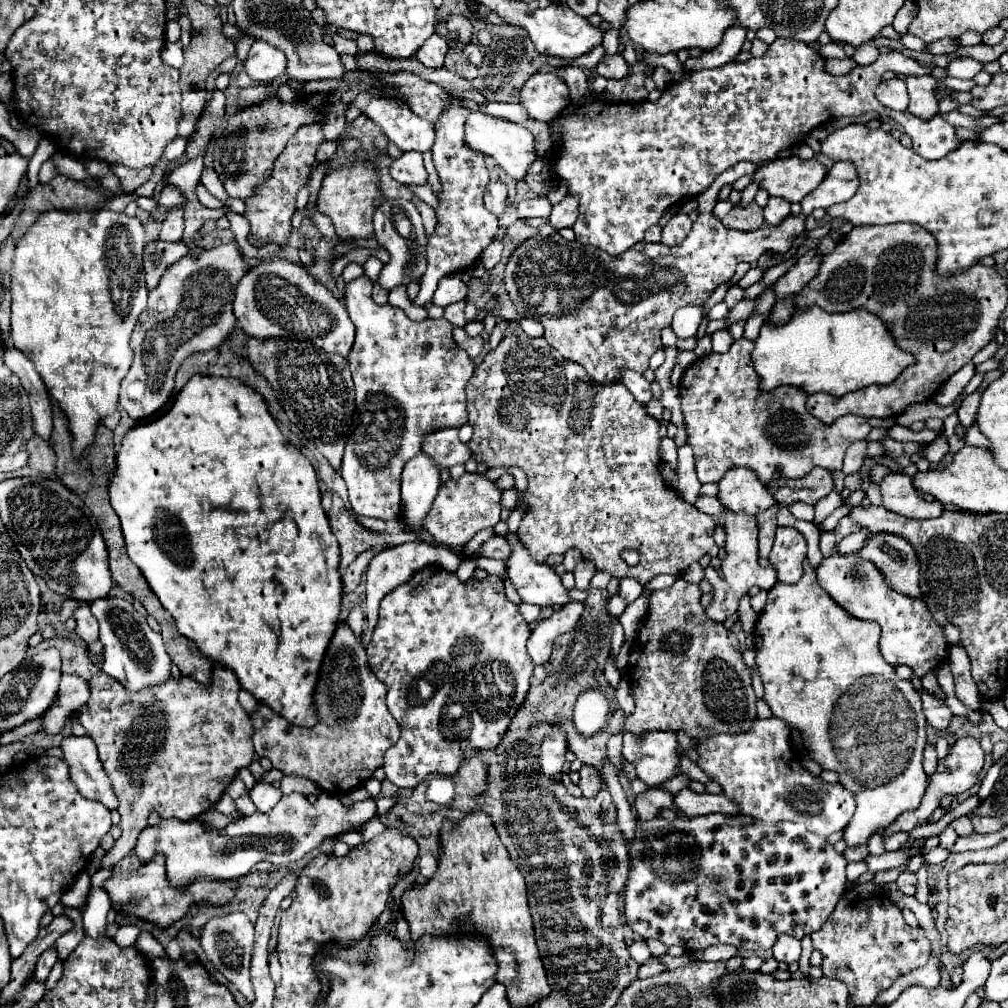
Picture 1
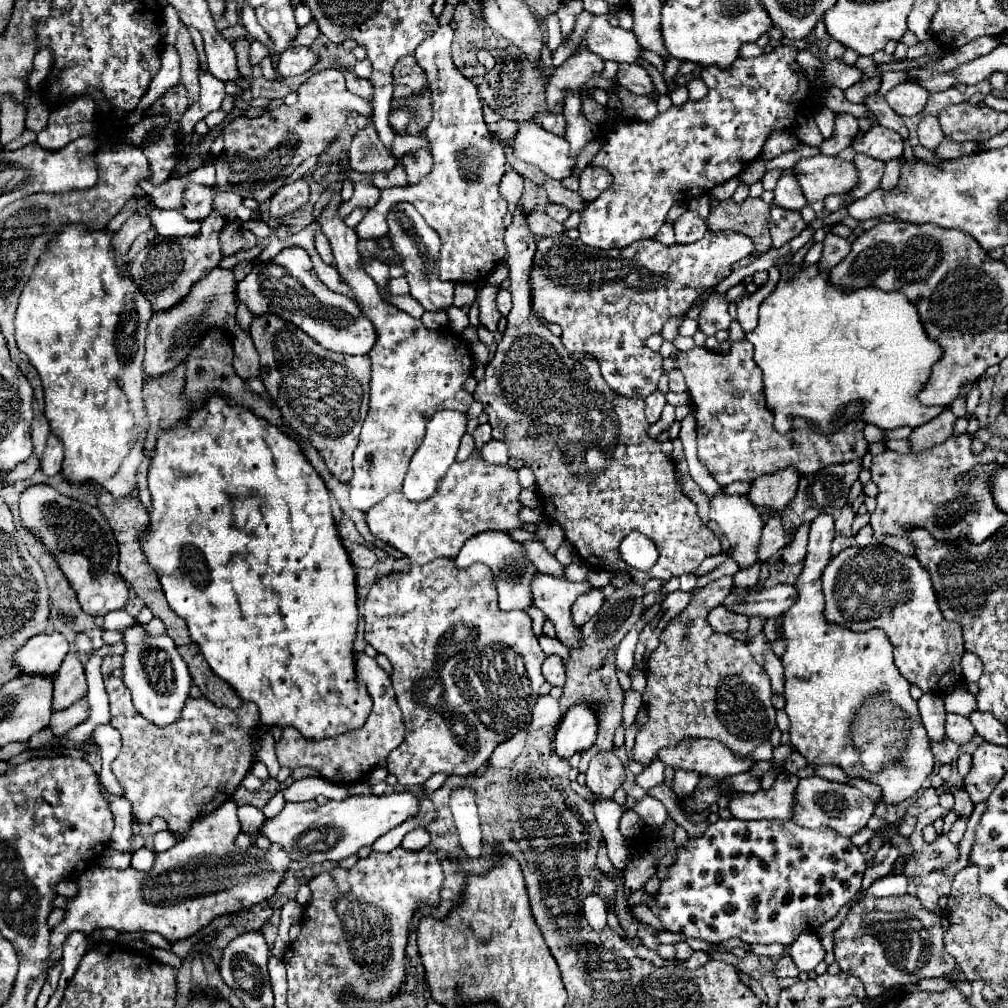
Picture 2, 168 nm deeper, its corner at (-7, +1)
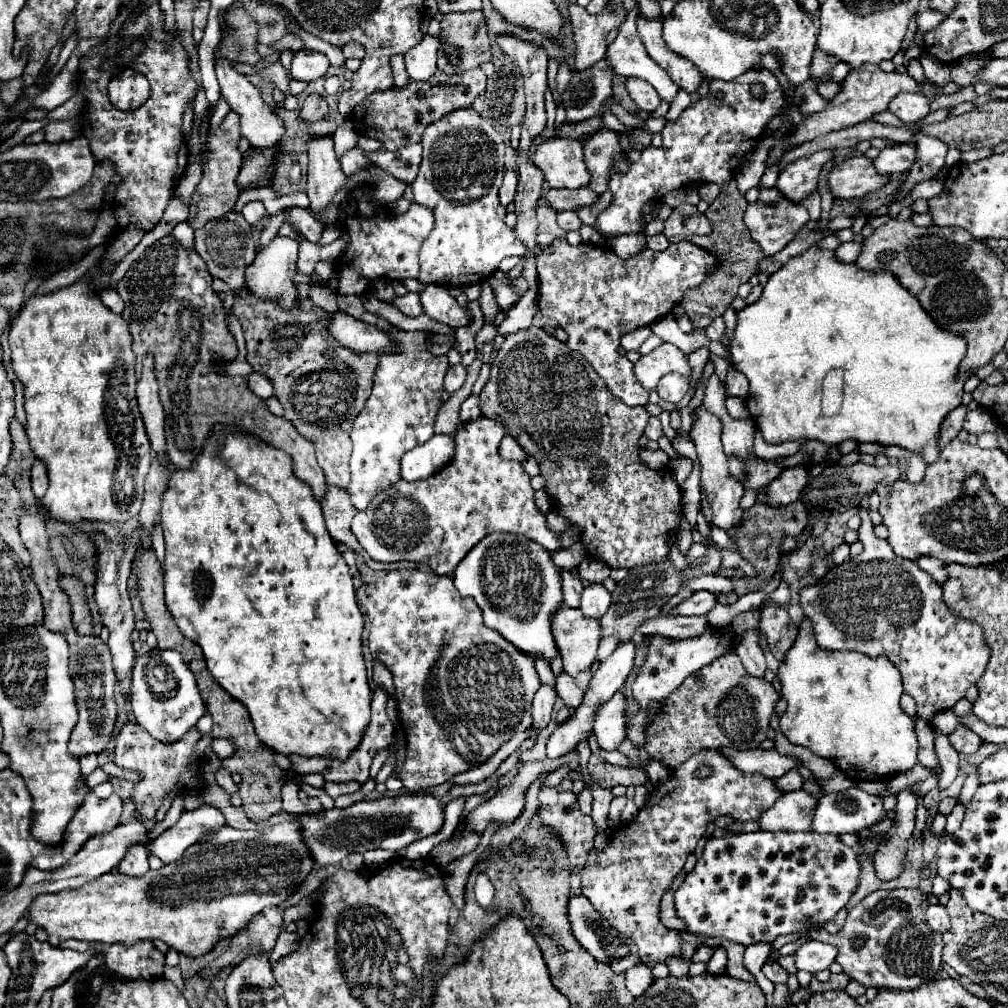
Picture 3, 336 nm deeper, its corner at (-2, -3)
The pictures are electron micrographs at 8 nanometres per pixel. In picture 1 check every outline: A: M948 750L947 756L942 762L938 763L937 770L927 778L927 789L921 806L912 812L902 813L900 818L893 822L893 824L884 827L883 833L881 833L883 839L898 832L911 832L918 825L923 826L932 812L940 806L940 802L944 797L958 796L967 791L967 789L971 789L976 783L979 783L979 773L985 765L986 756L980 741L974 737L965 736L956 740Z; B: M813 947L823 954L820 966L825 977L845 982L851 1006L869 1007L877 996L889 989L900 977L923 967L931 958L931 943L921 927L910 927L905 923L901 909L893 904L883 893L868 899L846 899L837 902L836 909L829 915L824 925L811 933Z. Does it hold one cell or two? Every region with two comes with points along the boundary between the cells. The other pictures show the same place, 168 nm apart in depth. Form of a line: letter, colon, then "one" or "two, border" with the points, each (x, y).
A: one
B: one

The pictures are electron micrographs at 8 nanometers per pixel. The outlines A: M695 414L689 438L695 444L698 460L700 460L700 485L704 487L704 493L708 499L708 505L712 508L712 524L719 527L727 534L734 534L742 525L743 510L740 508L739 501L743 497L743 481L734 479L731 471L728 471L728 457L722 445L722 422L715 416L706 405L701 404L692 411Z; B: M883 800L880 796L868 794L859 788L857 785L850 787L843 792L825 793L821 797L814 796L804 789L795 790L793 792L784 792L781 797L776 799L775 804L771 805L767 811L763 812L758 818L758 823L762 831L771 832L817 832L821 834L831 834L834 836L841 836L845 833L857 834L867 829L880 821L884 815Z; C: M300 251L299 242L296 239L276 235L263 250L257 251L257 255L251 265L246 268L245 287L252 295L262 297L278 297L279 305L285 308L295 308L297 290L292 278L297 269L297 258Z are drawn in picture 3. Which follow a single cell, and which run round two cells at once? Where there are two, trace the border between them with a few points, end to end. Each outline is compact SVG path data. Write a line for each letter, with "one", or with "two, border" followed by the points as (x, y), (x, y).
A: one
B: two, border (818, 798), (811, 820), (812, 830)
C: one

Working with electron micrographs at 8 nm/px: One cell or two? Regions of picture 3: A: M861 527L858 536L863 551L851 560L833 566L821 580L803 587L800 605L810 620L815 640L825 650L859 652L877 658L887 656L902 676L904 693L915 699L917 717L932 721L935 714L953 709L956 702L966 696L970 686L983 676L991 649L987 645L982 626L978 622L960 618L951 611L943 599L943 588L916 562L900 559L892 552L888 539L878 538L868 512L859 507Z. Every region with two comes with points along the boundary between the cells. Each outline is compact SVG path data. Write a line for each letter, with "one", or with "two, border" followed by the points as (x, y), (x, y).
A: one

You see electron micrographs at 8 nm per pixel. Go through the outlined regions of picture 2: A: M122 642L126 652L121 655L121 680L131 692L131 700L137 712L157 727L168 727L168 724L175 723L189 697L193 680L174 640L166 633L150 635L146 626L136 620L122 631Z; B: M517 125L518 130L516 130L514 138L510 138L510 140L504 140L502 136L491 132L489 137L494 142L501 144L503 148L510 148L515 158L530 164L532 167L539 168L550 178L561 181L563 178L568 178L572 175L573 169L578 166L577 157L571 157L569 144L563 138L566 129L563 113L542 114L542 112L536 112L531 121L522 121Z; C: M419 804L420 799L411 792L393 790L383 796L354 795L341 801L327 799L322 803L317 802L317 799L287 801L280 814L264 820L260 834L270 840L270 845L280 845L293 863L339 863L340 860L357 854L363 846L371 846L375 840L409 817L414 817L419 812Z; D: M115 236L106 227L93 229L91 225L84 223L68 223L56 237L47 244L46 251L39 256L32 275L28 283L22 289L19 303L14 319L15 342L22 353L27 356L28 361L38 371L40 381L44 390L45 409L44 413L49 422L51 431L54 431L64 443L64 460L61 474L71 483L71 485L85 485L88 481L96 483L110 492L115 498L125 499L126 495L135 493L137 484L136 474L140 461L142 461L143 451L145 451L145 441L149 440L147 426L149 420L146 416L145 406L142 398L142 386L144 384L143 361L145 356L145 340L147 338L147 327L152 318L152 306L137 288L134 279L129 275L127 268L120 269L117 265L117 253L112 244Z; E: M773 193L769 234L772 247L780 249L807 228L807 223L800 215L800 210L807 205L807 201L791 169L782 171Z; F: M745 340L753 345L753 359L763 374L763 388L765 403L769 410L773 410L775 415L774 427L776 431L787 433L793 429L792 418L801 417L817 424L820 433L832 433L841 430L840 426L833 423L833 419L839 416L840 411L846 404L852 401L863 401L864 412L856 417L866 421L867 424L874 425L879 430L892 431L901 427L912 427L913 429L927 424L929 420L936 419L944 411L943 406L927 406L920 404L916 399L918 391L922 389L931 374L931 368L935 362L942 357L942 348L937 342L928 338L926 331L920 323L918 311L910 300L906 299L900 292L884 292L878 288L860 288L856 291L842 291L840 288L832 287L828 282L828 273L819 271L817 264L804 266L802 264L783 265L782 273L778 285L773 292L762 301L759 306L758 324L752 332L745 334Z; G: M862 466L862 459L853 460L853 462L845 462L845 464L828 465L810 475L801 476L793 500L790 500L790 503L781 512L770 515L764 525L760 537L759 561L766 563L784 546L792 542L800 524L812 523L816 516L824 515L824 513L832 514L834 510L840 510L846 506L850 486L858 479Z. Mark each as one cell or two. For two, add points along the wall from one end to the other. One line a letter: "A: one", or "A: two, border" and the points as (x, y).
A: one
B: two, border (531, 121), (535, 121), (547, 131), (562, 137)
C: one
D: one
E: two, border (773, 203), (779, 207), (799, 211)
F: one
G: two, border (778, 513), (782, 527), (787, 532), (794, 531)

